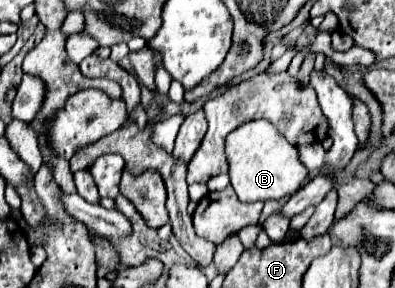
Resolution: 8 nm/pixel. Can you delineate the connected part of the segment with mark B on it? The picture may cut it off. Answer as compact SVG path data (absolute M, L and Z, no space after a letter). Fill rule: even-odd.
M253 120L229 132L225 138L225 154L231 186L243 202L265 202L291 196L307 178L307 168L297 160L297 148L289 144L267 120Z

